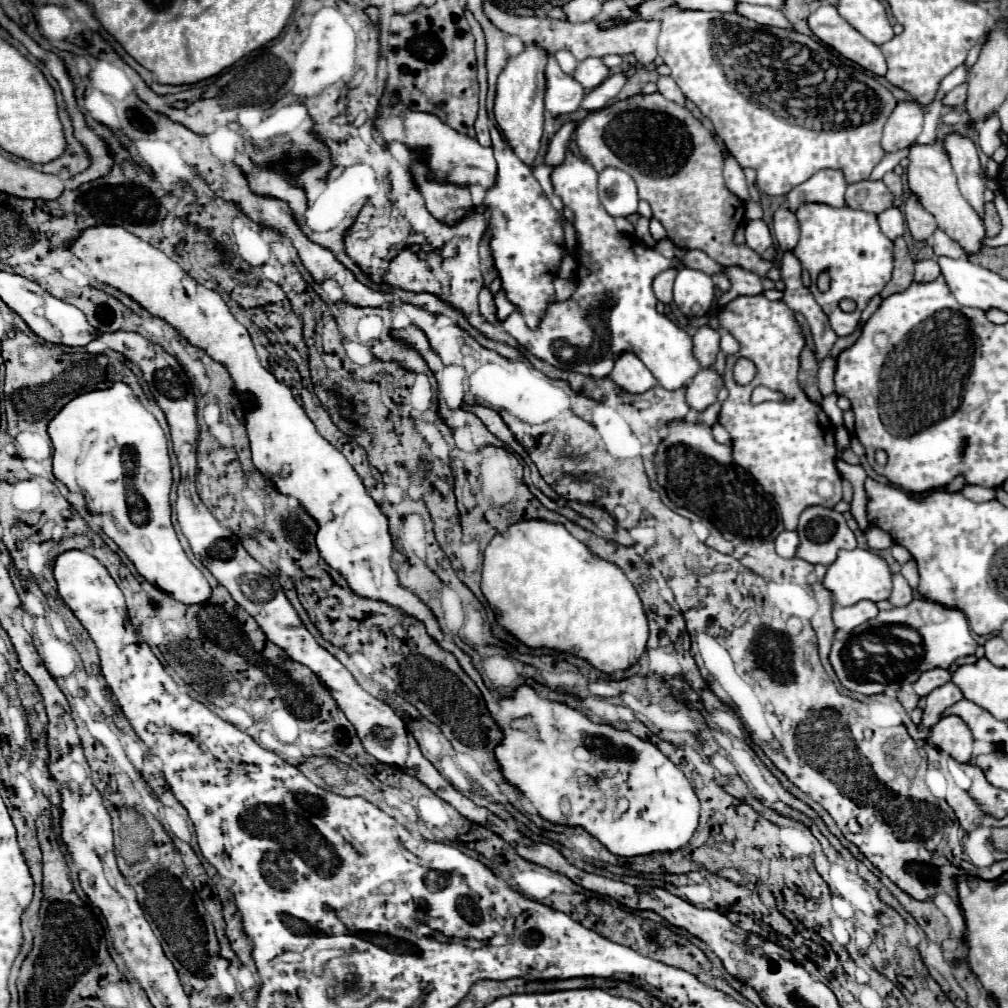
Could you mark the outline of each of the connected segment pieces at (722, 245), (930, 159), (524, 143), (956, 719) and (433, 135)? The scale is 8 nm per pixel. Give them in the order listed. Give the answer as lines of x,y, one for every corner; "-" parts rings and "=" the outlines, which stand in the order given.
660,92
636,94
608,108
590,112
576,128
576,142
582,156
588,158
588,162
598,172
602,172
606,166
614,166
628,172
634,178
634,182
638,184
638,198
650,204
652,216
662,222
662,226
668,232
668,238
678,248
704,250
722,266
738,266
748,272
754,272
760,278
764,278
770,268
780,266
776,260
762,258
762,254
754,252
746,244
734,242
734,232
738,224
744,220
744,200
740,200
726,188
722,178
722,148
712,136
712,132
706,130
702,122
694,118
686,106
666,100
=
912,146
910,150
910,166
908,166
908,184
910,190
922,200
922,206
934,214
938,228
944,230
954,242
958,242
966,256
978,254
986,238
986,226
978,212
968,204
962,192
956,186
956,174
950,166
948,156
940,150
940,146
=
528,44
520,54
510,58
508,66
498,76
496,84
496,104
494,104
496,124
502,130
510,148
516,152
516,156
528,166
534,162
540,150
540,138
544,126
546,64
548,64
548,52
538,44
=
944,716
934,726
934,730
928,736
928,742
932,742
936,748
948,752
958,762
970,762
972,748
974,748
974,736
968,724
960,716
=
382,104
380,116
376,120
376,128
380,136
384,138
384,142
398,140
416,152
422,152
422,148
428,148
430,172
444,182
456,182
462,186
482,184
486,188
492,188
496,184
498,164
494,158
494,150
480,146
476,138
468,138
468,136
454,132
450,126
440,122
436,116
430,116
424,112
412,112
404,104
398,104
398,108
390,108

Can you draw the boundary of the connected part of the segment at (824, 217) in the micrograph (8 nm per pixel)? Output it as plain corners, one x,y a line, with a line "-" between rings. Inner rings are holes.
806,202
796,210
798,222
800,222
800,242
794,248
796,258
802,262
802,266
810,272
812,278
812,294
816,302
824,308
828,314
830,326
838,336
848,336
860,320
862,310
870,302
874,294
880,294
886,282
892,276
894,270
894,246
892,240
888,240
876,222
876,214
854,210
848,206
832,208
828,204
818,202
-
822,270
830,272
830,290
820,292
816,288
816,278
-
840,300
854,300
856,310
846,314
840,310

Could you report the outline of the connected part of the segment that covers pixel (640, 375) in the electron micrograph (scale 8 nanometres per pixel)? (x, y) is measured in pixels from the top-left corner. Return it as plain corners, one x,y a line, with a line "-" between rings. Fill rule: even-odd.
624,352
616,360
616,366
610,372
610,378
626,392
636,392
636,394
658,386
658,380
654,378
654,374
644,366
644,362
634,352

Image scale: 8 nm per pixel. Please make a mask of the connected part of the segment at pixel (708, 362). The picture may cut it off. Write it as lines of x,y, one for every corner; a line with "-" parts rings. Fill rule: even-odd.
708,324
700,326
694,334
694,356
702,368
710,368
716,362
716,354
720,352
720,332
710,328

